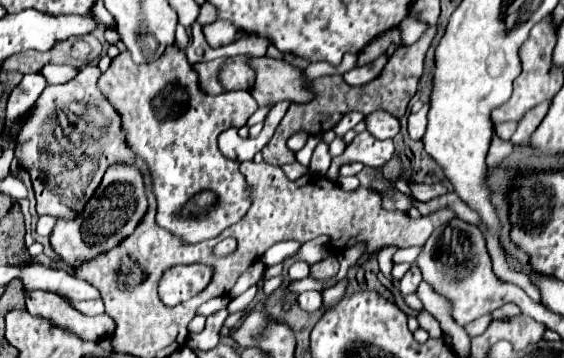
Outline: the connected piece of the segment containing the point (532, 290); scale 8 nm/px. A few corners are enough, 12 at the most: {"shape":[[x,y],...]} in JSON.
{"shape":[[487,237],[494,273],[503,281],[520,286],[541,304],[537,286],[527,276],[510,269],[505,254]]}

